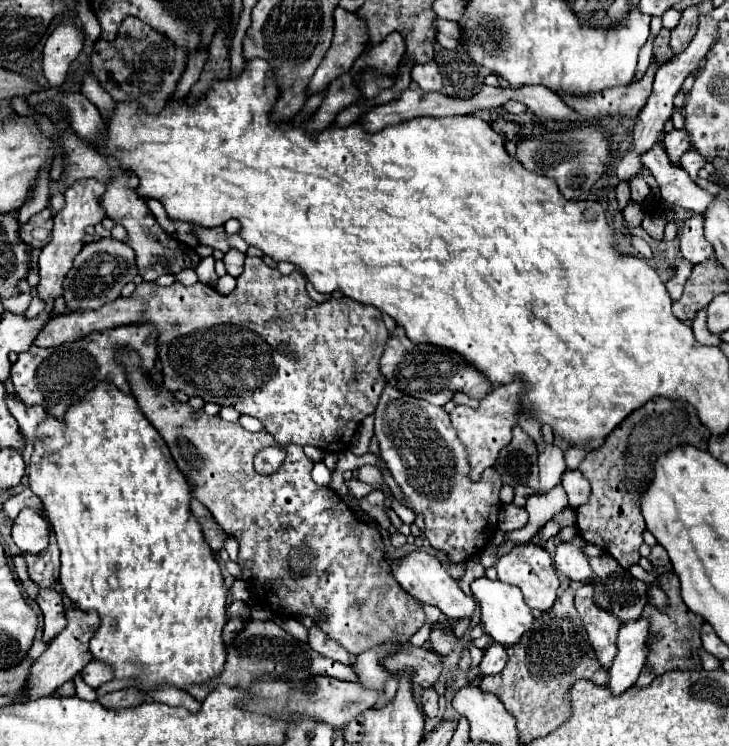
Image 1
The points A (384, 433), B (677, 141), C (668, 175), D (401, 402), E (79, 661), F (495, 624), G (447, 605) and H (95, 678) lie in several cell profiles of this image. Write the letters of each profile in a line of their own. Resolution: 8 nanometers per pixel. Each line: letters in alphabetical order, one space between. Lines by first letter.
A D
B
C
E
F
G
H

